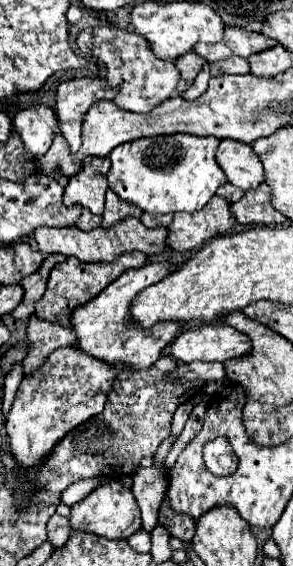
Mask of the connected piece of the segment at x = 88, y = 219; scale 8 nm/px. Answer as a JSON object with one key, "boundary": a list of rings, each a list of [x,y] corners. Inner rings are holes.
{"boundary":[[[83,210],[83,214],[81,214],[77,226],[79,226],[81,230],[87,230],[87,232],[89,232],[89,230],[101,226],[101,216],[95,216],[95,214],[91,214],[89,210]]]}

